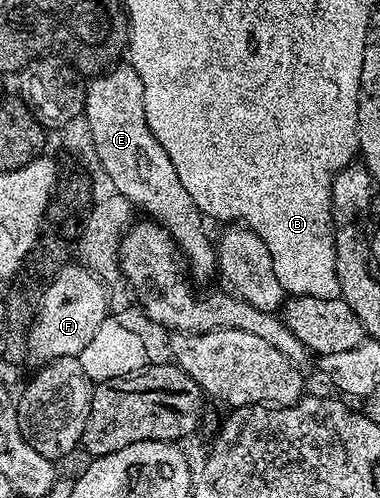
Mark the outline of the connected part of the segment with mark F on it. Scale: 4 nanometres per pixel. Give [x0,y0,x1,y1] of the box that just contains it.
[27,265,110,364]

